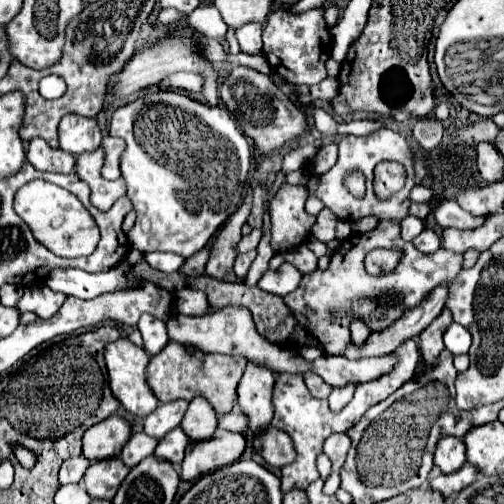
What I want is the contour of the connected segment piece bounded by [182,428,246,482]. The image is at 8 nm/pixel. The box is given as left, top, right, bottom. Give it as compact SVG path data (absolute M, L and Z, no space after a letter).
M218 428L212 438L192 442L182 462L182 480L194 482L200 476L236 462L246 448L246 438L238 432Z

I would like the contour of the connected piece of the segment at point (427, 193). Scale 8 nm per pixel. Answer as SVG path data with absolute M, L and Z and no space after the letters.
M414 186L410 192L412 202L430 202L432 200L432 190L426 186Z

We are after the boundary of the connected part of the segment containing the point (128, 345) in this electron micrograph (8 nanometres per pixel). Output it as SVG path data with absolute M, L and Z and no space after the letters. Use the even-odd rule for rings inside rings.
M120 338L116 342L106 344L104 348L104 360L106 360L106 370L108 370L108 384L114 394L114 398L130 412L140 418L146 418L156 406L158 400L152 394L150 386L146 384L146 366L150 362L150 356L146 354L144 348L132 344L128 338Z

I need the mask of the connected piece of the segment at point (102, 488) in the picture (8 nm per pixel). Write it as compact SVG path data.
M106 458L92 462L84 474L84 486L90 498L112 500L130 468L120 458Z

